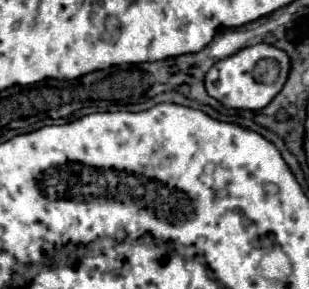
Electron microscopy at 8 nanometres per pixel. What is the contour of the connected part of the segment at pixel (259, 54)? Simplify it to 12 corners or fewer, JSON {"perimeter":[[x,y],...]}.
{"perimeter":[[255,44],[215,62],[209,96],[261,110],[289,76],[289,56]]}

